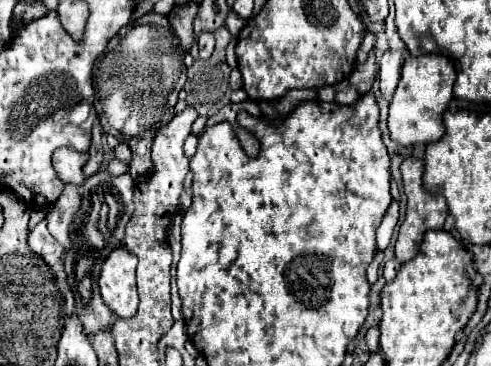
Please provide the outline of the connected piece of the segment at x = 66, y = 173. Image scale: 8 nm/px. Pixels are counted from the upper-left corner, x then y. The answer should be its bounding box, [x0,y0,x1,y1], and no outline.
[53,147,89,185]

